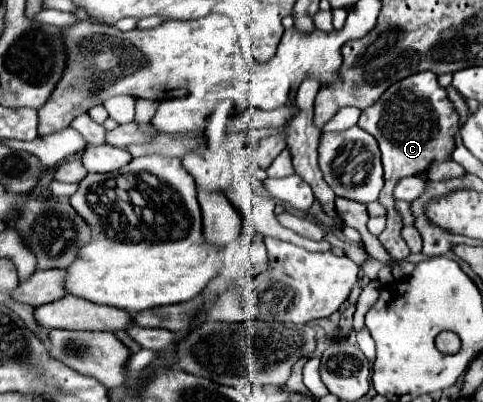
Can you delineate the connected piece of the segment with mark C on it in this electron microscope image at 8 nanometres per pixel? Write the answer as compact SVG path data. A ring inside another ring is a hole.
M418 72L416 76L408 76L392 84L380 96L380 100L374 102L374 106L364 108L358 120L358 126L376 138L380 152L382 152L384 188L382 188L378 202L388 210L388 224L386 224L386 230L378 238L396 260L404 260L408 258L410 248L400 236L402 216L394 208L396 200L392 196L392 190L400 178L426 172L434 162L450 160L450 154L454 150L454 134L458 132L458 116L446 96L446 90L438 84L436 74Z

